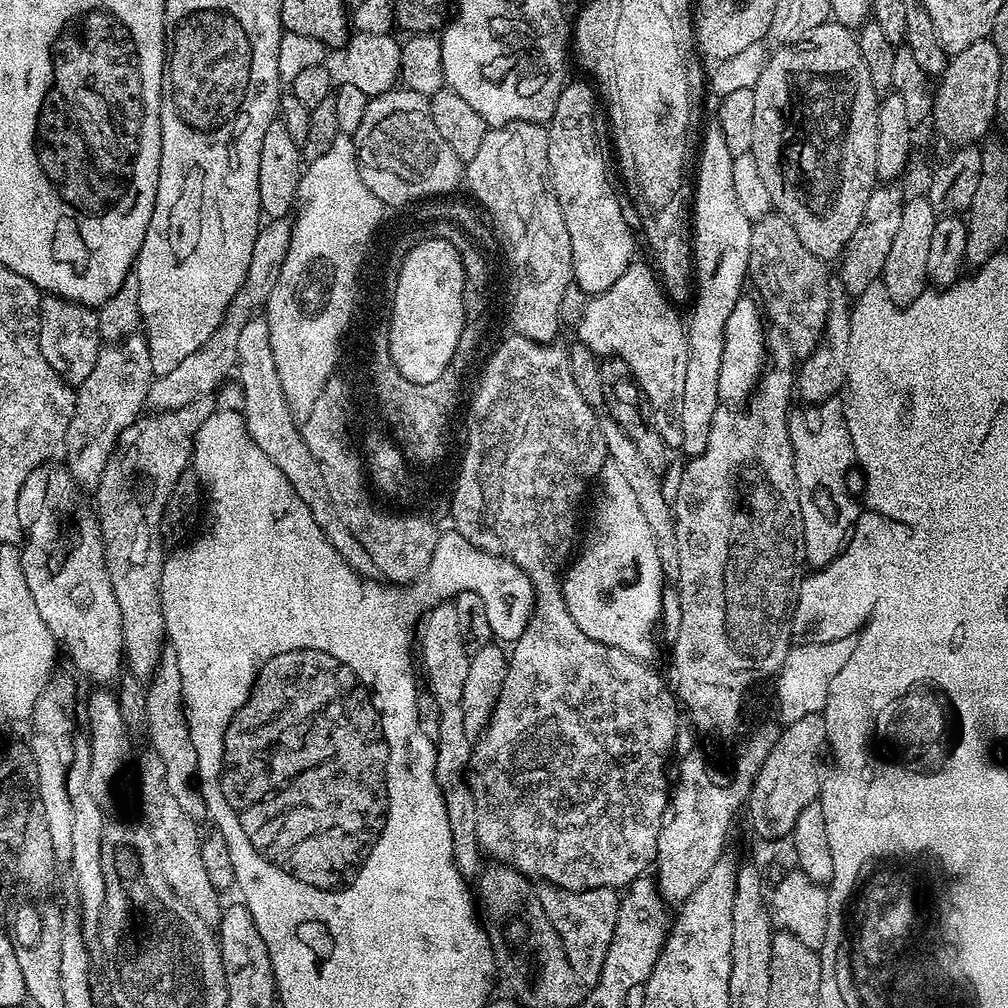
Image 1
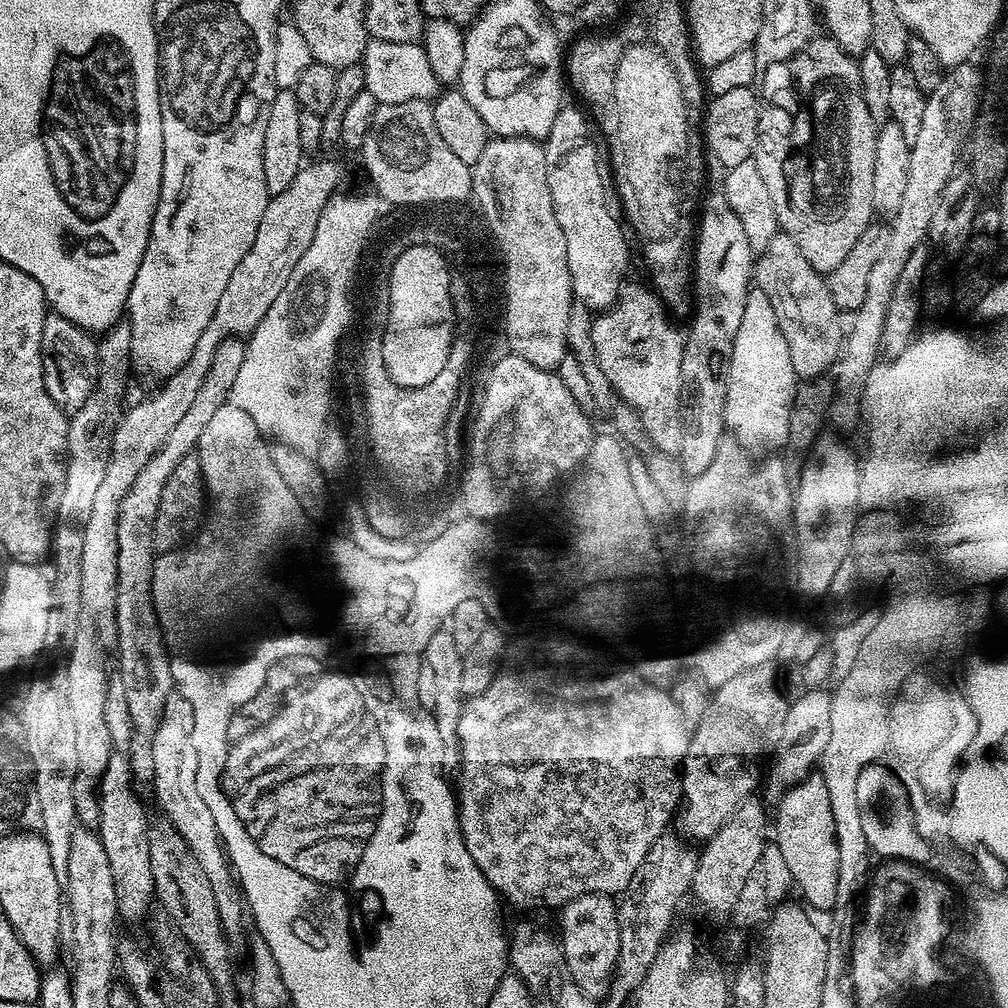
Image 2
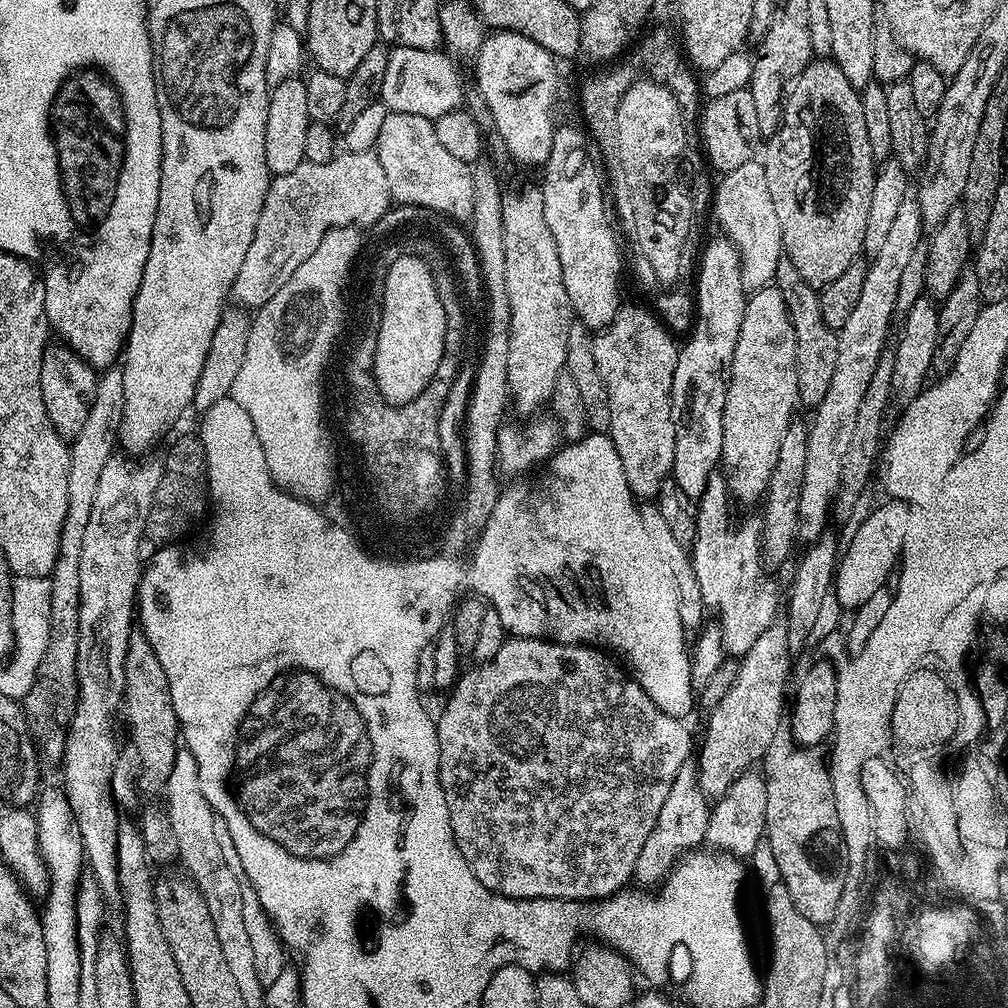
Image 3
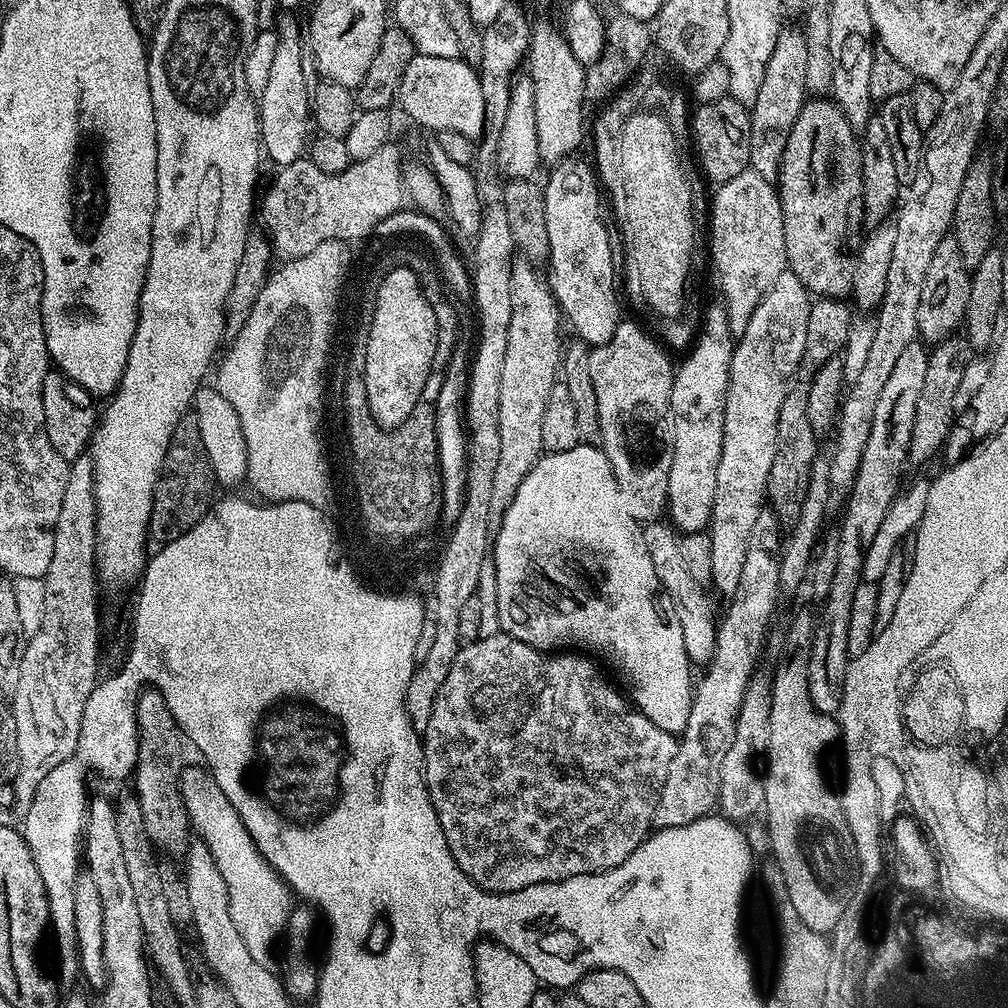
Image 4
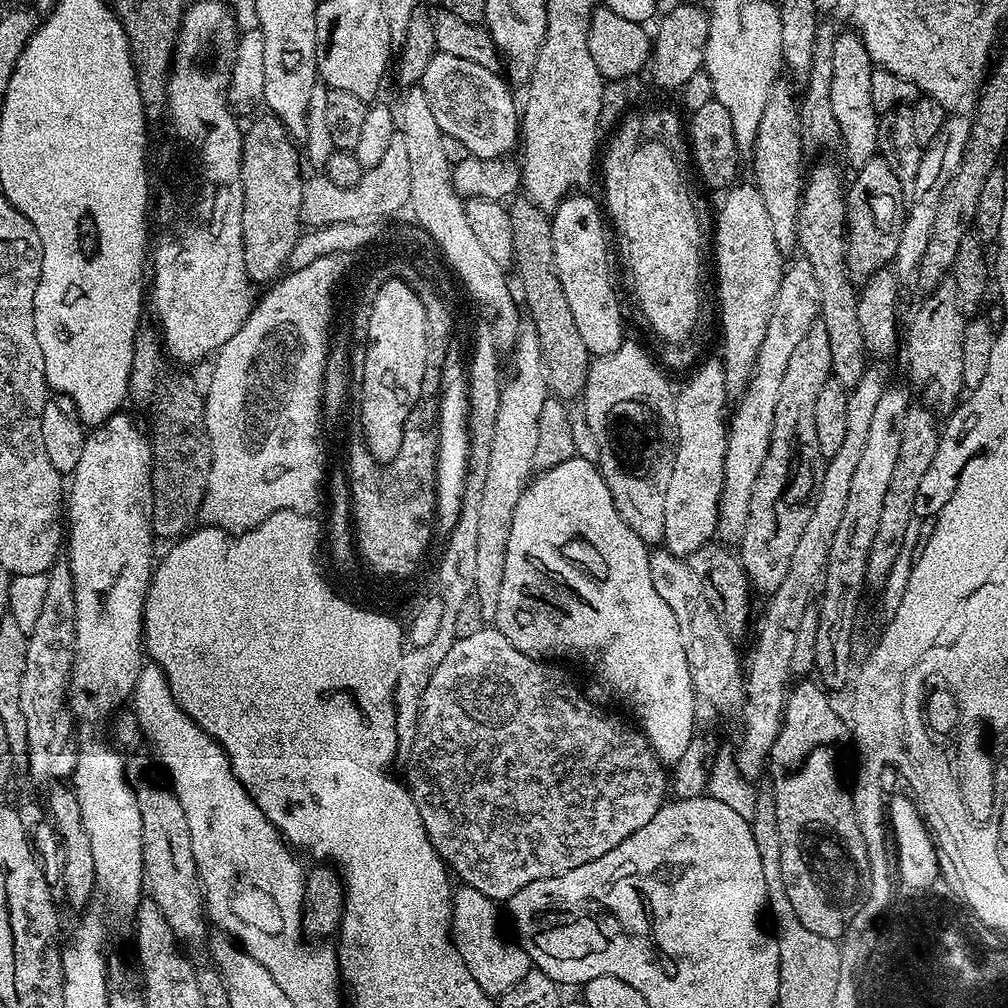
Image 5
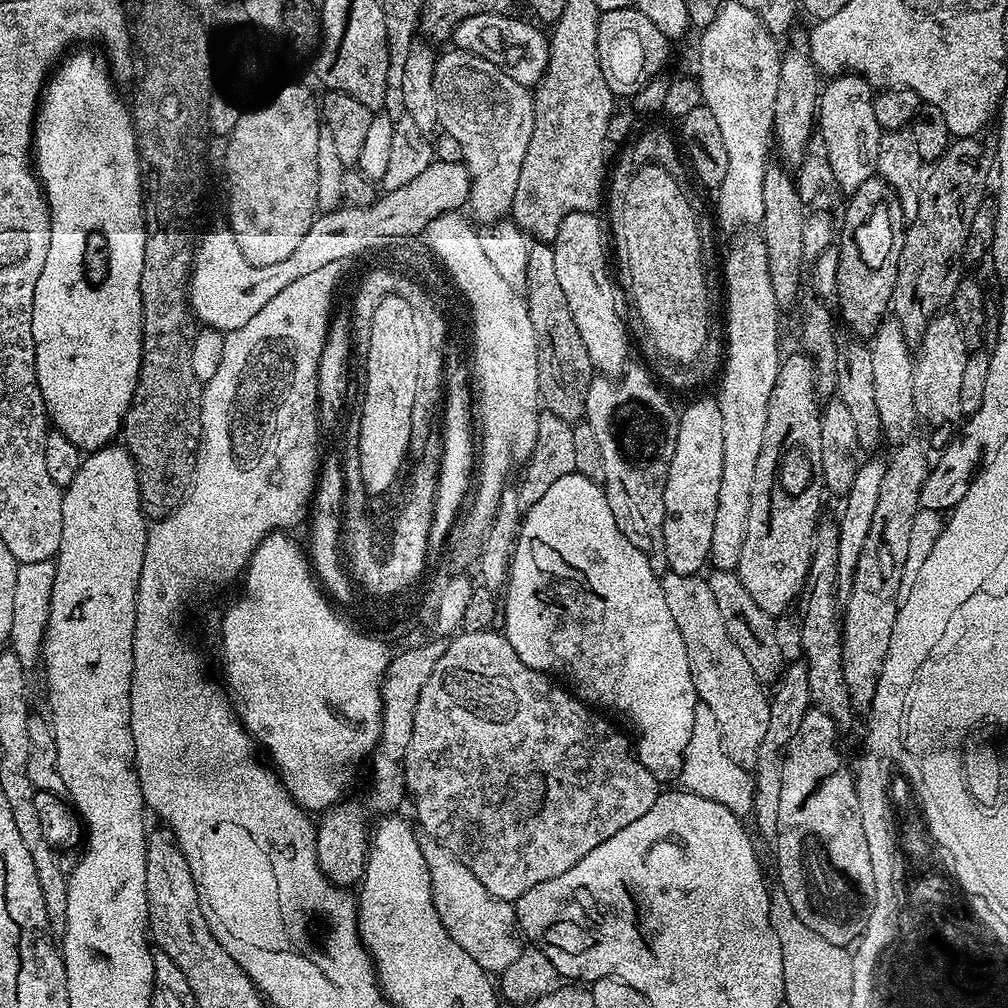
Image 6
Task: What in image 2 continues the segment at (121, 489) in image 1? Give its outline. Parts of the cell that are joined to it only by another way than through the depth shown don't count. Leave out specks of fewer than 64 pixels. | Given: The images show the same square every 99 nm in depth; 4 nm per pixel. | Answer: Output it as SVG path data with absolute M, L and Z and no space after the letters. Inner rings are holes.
M240 338L227 340L218 346L218 350L214 354L214 362L210 362L210 372L206 374L206 378L202 378L202 386L199 387L198 394L194 398L194 403L190 406L190 410L186 410L186 415L174 425L174 430L170 430L170 434L164 439L163 446L156 451L154 458L150 458L150 462L146 462L146 466L142 466L142 470L138 470L138 478L134 478L134 486L130 486L130 490L126 490L126 496L122 498L120 509L118 510L118 582L116 583L116 631L114 633L114 644L116 640L116 664L120 667L117 668L118 675L122 678L122 690L126 690L126 706L130 710L130 717L135 731L151 737L158 730L158 722L162 722L162 706L166 706L166 698L170 698L170 694L174 690L170 649L167 640L164 639L164 630L160 626L160 619L156 614L156 607L152 601L152 575L154 574L154 562L158 555L154 542L152 541L152 531L154 530L154 518L158 514L158 498L162 498L162 490L166 487L166 478L170 478L170 474L174 471L174 466L178 466L178 462L180 462L186 454L197 451L200 439L202 438L202 430L206 430L206 425L210 422L210 417L215 414L223 404L229 403L232 395L232 387L234 386L234 378L238 378L238 369L241 368L242 362L244 361L245 347L245 341Z

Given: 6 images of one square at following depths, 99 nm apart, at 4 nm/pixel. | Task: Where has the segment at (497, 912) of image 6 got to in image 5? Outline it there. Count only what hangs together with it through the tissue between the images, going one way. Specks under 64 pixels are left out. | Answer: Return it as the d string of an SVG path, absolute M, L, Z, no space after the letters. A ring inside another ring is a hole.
M460 886L450 896L452 945L458 950L464 968L474 974L474 982L478 982L484 993L493 998L499 998L503 992L510 990L514 982L522 982L524 975L530 971L526 950L515 939L507 940L500 933L500 916L496 908L489 896L467 886Z

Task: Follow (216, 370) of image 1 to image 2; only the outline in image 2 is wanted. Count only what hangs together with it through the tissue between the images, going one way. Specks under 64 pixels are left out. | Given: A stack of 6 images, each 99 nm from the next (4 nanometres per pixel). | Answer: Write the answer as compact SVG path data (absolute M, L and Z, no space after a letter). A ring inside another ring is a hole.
M320 160L317 164L305 163L300 169L298 178L282 190L282 194L271 197L266 206L266 214L262 214L262 222L258 222L258 234L254 238L254 246L238 262L234 274L230 274L230 283L226 290L222 290L222 298L218 298L218 310L214 310L214 318L210 318L206 330L194 342L194 350L190 358L181 366L173 376L163 381L145 400L140 400L124 417L120 416L115 421L112 432L112 448L109 450L108 465L95 491L94 502L91 503L90 516L86 519L85 533L82 545L82 568L81 568L81 612L80 628L77 631L76 641L73 644L72 653L68 658L69 670L69 698L70 717L74 720L75 743L78 749L78 772L74 778L73 798L76 807L76 819L81 825L96 826L99 822L99 798L97 788L106 764L114 753L109 727L106 726L106 694L108 693L108 681L110 672L104 669L104 643L109 643L110 637L116 631L116 583L118 582L118 510L122 498L126 496L126 490L134 486L134 478L138 478L138 470L154 458L154 454L164 444L164 439L174 430L174 425L185 415L186 410L194 403L199 387L202 386L202 378L210 372L210 362L214 362L214 354L222 342L233 338L247 338L253 330L266 318L266 310L274 306L274 298L282 294L282 286L286 286L286 278L290 278L290 270L298 266L298 258L306 254L306 246L310 246L310 238L314 238L314 230L318 230L318 218L329 200L337 195L340 184L340 168L332 160Z

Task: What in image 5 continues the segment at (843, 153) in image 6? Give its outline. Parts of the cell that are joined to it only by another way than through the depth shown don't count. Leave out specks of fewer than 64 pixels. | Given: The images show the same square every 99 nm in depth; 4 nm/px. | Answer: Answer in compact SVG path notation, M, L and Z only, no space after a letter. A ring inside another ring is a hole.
M855 30L841 31L834 42L834 79L830 81L830 110L834 110L834 119L838 122L844 156L852 166L865 164L878 152L878 114L870 99L870 74L873 67L860 33Z

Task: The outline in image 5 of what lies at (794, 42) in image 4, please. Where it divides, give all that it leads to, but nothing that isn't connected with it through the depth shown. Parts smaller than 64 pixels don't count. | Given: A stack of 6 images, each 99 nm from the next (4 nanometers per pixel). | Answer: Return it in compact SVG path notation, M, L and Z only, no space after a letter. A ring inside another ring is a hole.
M777 82L770 90L770 98L766 102L766 110L762 114L761 121L758 122L758 138L754 142L750 153L750 159L752 159L752 172L754 177L754 183L758 194L762 194L762 202L766 205L766 214L770 214L770 230L774 233L774 242L778 242L778 250L782 254L789 254L788 252L796 252L800 239L798 238L798 218L800 217L800 198L802 195L802 189L806 183L806 167L804 168L804 159L806 159L806 153L804 150L804 143L800 137L800 105L798 103L797 93L792 93L792 88L784 82Z

